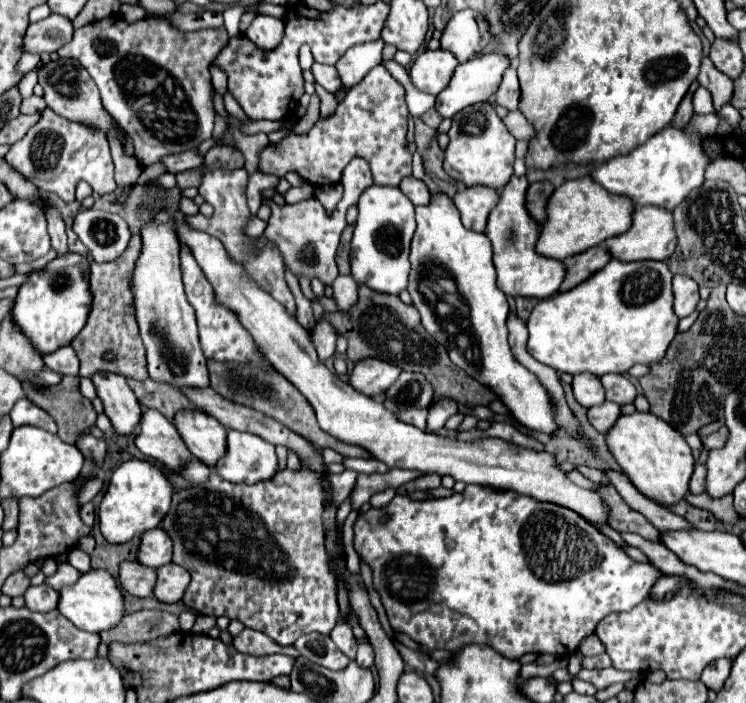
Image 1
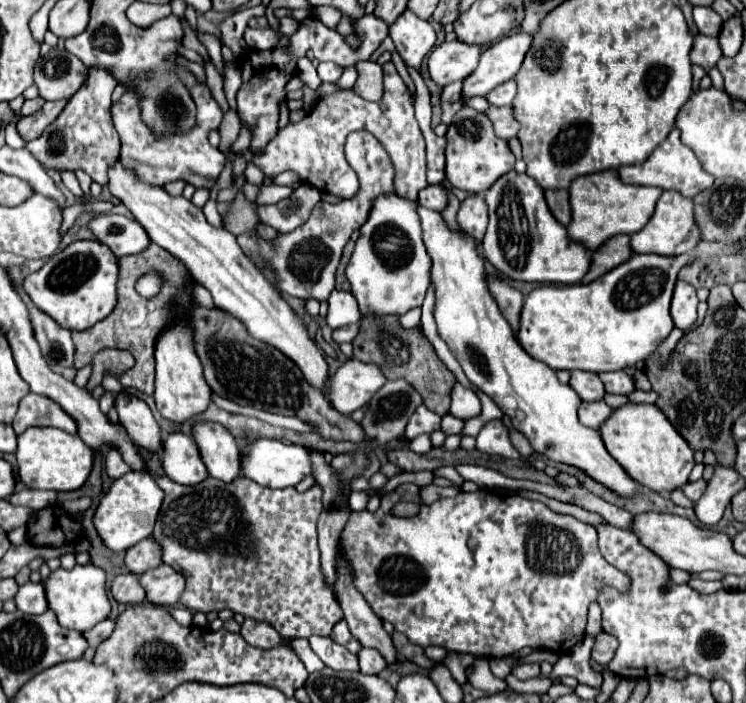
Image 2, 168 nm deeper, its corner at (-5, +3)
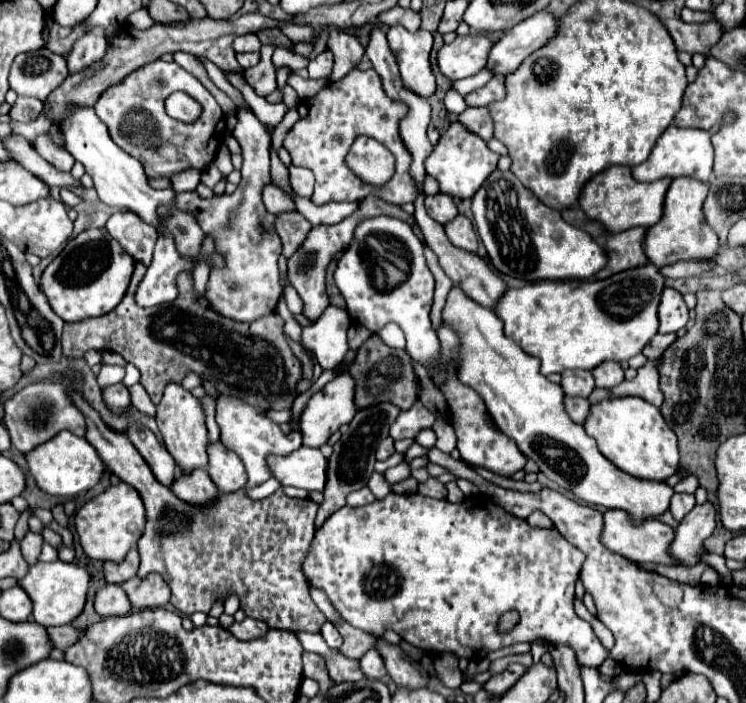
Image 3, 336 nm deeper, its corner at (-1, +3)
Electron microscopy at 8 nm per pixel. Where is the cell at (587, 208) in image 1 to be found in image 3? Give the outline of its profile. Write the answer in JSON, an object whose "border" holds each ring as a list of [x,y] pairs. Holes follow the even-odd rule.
{"border":[[[609,167],[587,181],[579,193],[579,207],[585,215],[593,221],[599,221],[607,233],[625,231],[631,227],[651,227],[659,221],[663,213],[663,199],[669,187],[669,179],[653,181],[653,183],[639,183],[633,179],[629,167]]]}

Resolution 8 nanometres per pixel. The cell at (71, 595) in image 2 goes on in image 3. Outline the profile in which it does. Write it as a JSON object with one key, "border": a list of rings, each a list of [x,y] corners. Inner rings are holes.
{"border":[[[37,561],[35,565],[29,567],[29,573],[19,581],[19,585],[27,591],[27,595],[33,601],[33,619],[41,625],[53,627],[53,625],[67,625],[81,615],[81,611],[87,603],[89,581],[91,581],[91,577],[89,577],[87,569],[83,569],[75,563],[65,563],[65,561],[41,563],[41,561]]]}

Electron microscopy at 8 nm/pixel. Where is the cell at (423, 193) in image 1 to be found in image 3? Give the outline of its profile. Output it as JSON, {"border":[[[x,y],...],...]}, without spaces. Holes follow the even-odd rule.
{"border":[[[437,193],[437,195],[427,195],[425,197],[425,207],[427,207],[427,213],[439,221],[439,223],[447,223],[451,221],[455,215],[457,215],[457,207],[453,203],[453,199],[445,193]]]}

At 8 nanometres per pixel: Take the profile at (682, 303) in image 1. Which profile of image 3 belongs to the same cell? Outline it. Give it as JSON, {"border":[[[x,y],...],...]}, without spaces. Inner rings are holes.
{"border":[[[665,289],[659,303],[659,333],[677,333],[689,321],[689,309],[677,289]]]}

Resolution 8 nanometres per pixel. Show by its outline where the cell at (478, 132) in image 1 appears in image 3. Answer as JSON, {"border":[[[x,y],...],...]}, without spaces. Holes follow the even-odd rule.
{"border":[[[455,121],[443,133],[443,137],[435,145],[433,153],[427,157],[425,169],[431,177],[435,177],[439,181],[439,187],[443,193],[465,199],[465,197],[473,197],[477,193],[477,189],[483,185],[483,181],[497,169],[499,157],[501,155],[493,153],[481,137],[475,137],[475,133],[467,131],[465,125],[459,125],[459,121]]]}

